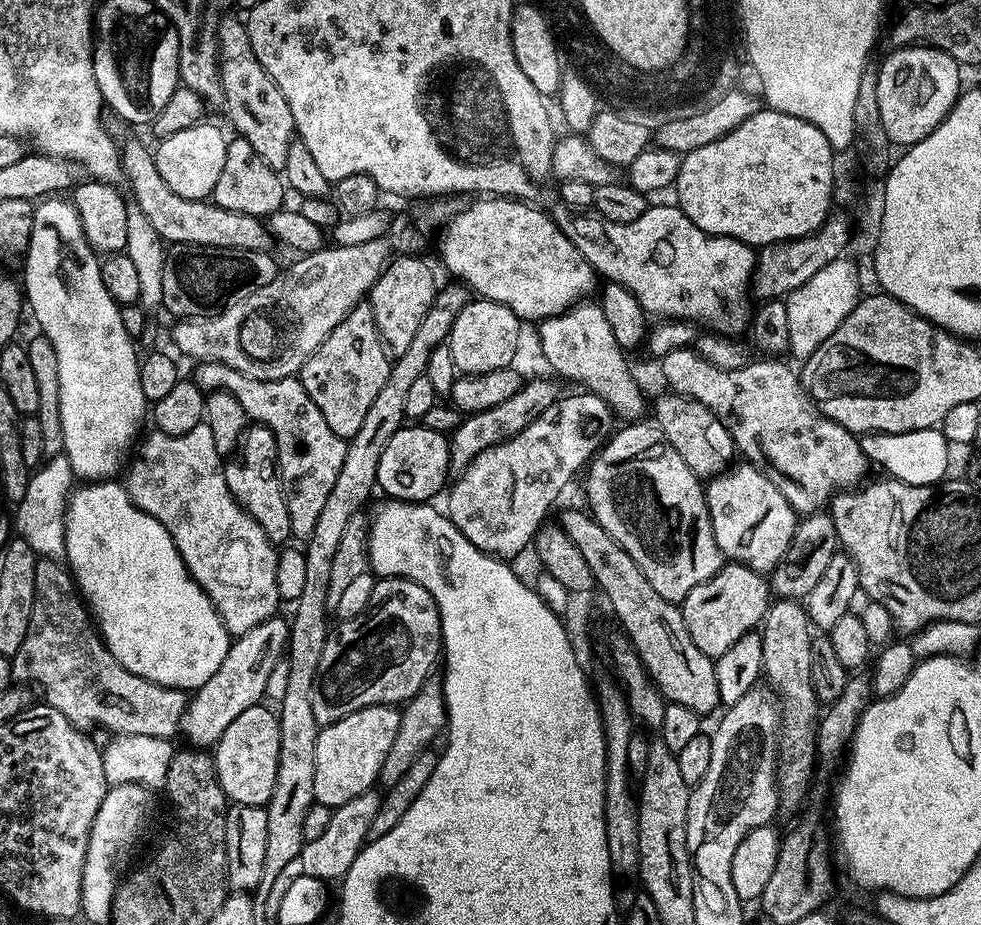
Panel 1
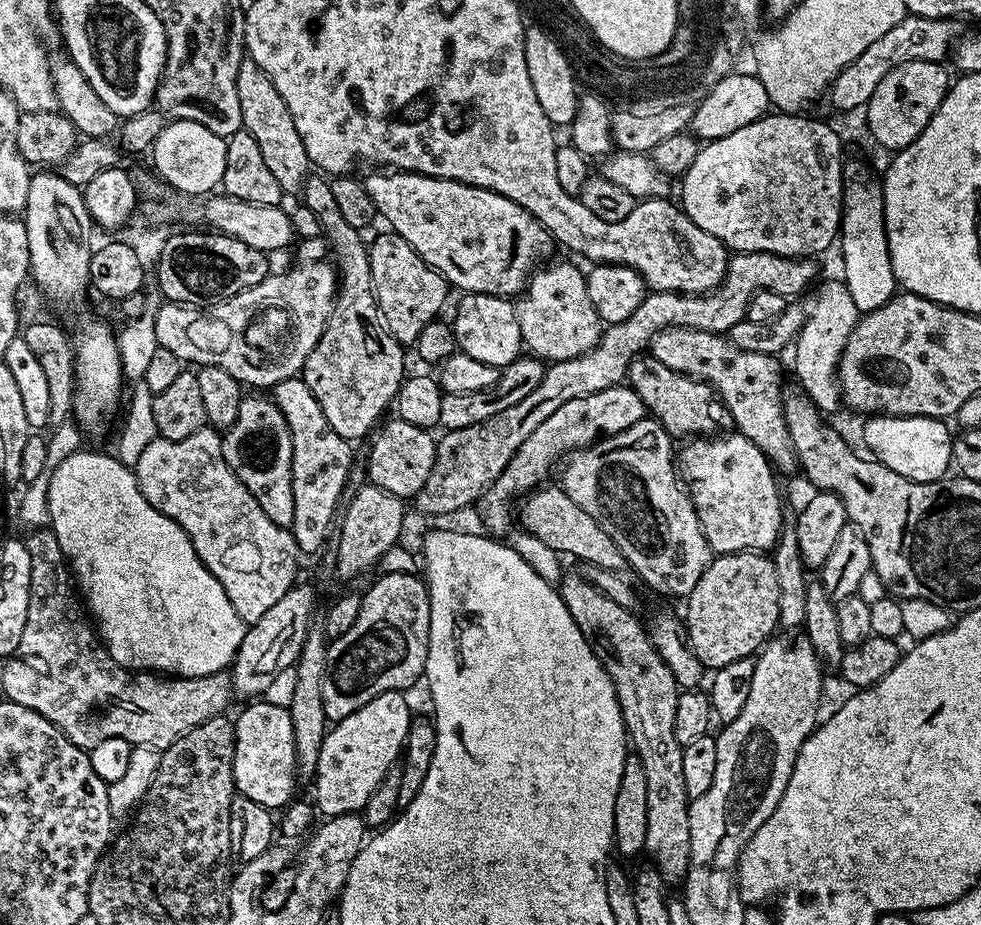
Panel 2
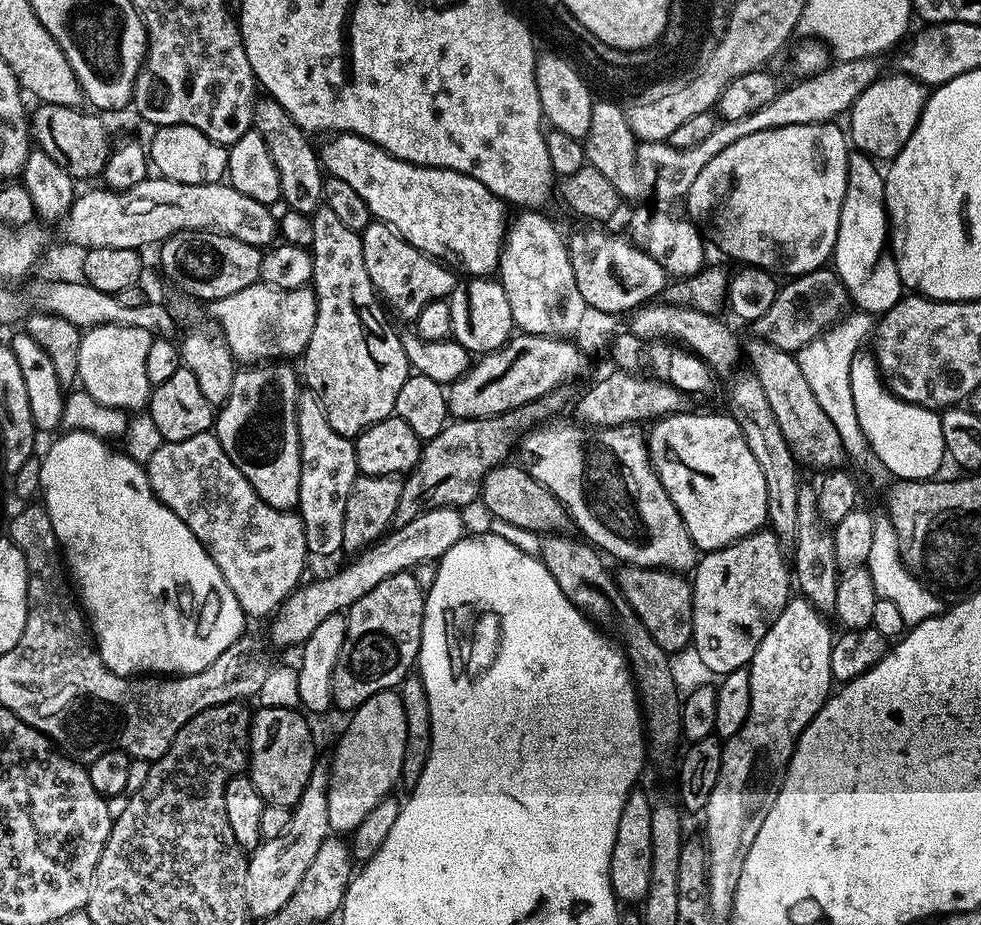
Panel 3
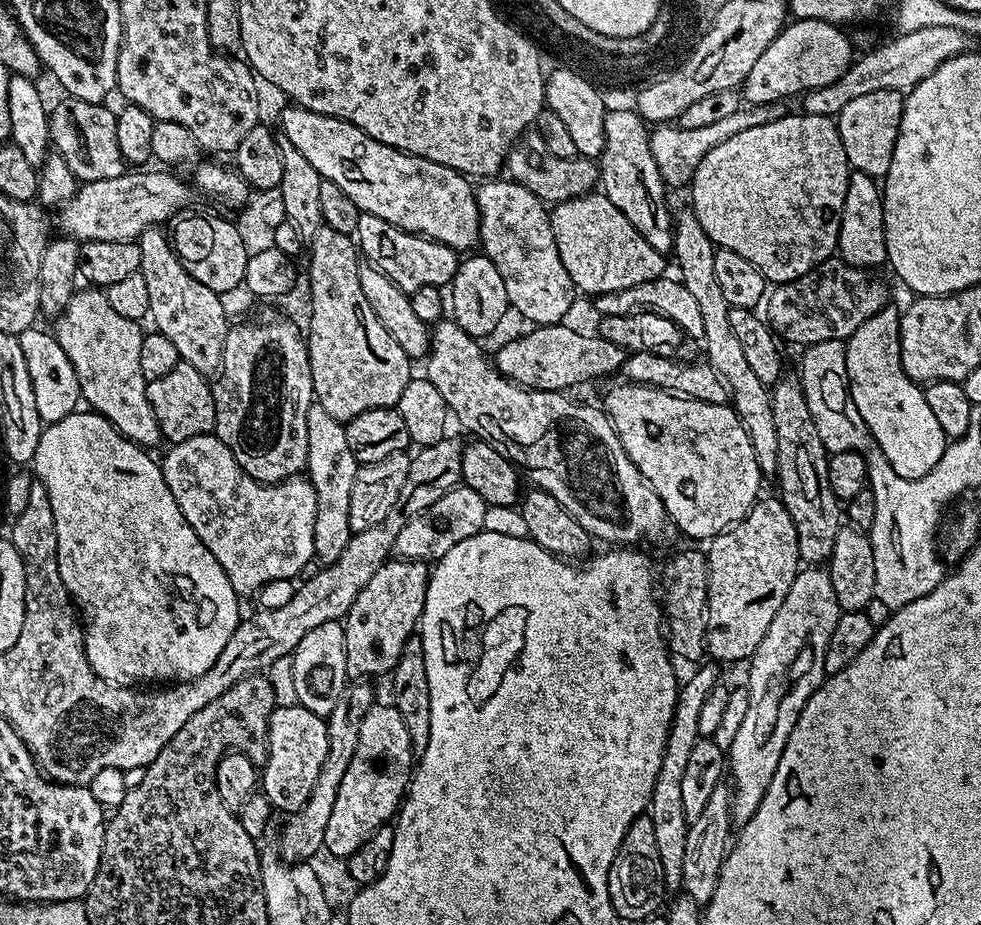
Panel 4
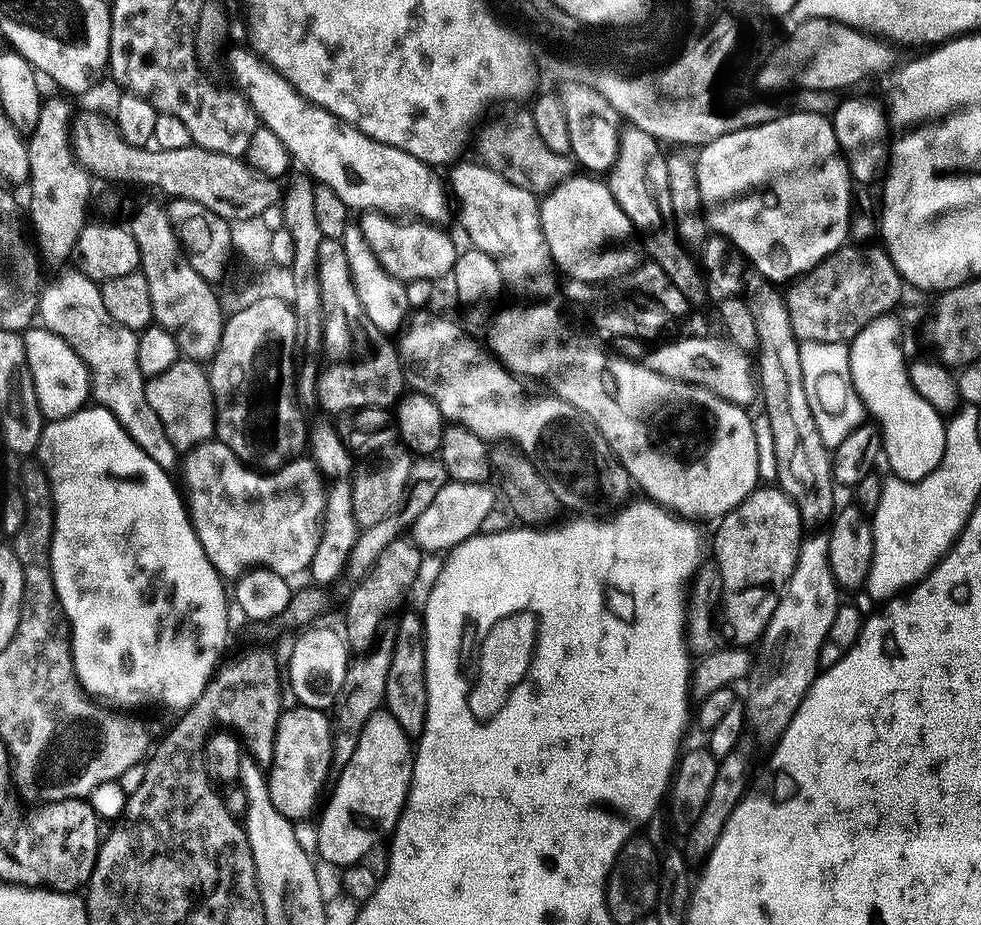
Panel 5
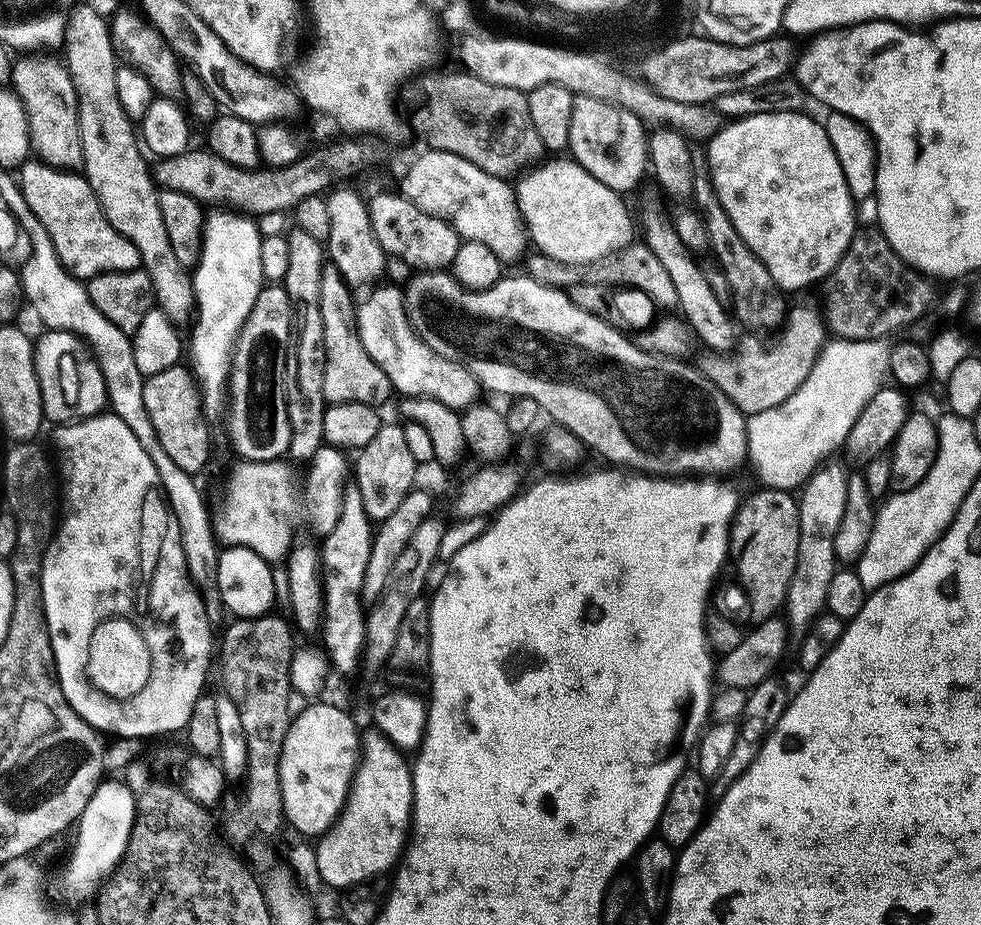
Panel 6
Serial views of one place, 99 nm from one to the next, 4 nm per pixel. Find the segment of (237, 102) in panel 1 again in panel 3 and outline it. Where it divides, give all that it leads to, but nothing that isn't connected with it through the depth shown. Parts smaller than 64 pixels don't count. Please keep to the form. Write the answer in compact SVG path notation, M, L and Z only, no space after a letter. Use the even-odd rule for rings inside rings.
M271 98L257 99L252 115L252 127L262 138L266 138L266 150L270 150L270 159L278 169L280 198L289 203L290 208L311 216L322 207L324 198L324 181L326 173L321 165L317 149L312 149L309 133L286 114L286 110L277 100Z

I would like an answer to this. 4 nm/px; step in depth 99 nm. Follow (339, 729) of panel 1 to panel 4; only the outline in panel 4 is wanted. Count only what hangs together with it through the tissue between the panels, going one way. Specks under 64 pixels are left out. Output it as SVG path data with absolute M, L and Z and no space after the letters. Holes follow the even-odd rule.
M373 703L362 718L362 730L358 733L358 746L354 758L346 766L342 786L338 786L338 798L334 798L334 811L326 822L323 851L332 856L346 858L362 846L362 842L389 823L399 813L414 771L414 753L410 734L406 734L406 722L391 703Z

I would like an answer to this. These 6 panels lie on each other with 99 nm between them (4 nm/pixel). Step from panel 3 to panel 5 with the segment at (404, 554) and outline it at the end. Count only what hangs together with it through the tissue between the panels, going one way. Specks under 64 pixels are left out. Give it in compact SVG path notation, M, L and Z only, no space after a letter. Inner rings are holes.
M449 480L444 484L442 490L438 490L434 502L430 502L430 506L426 506L426 510L422 510L422 514L418 514L418 518L412 523L410 536L420 547L421 553L444 554L457 548L463 540L477 535L486 514L489 514L498 504L497 489L487 488L488 486L484 482L458 482L457 480Z

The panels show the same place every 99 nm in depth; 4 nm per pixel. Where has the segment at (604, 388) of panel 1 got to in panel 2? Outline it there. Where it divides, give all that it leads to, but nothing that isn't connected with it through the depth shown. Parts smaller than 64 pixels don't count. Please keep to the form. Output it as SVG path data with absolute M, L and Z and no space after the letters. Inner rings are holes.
M551 264L532 273L515 301L523 347L545 362L578 358L582 350L599 344L602 331L598 310L590 302L585 273L572 264Z

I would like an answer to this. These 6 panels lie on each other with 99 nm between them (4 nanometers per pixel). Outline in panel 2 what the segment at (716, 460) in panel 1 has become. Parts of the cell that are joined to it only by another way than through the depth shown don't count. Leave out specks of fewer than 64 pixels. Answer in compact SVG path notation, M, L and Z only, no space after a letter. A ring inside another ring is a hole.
M639 356L631 363L627 381L642 398L651 419L659 422L673 438L711 438L733 427L732 415L718 402L708 384L670 370L651 356Z

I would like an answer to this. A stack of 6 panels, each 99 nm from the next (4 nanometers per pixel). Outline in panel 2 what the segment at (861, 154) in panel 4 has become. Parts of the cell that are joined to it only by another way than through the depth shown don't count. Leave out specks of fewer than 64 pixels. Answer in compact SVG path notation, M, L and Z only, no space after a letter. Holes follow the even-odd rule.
M902 62L902 66L894 66L882 82L874 90L867 102L868 128L872 139L884 148L899 150L910 146L926 130L930 118L938 110L942 98L948 92L950 79L943 63L934 62Z

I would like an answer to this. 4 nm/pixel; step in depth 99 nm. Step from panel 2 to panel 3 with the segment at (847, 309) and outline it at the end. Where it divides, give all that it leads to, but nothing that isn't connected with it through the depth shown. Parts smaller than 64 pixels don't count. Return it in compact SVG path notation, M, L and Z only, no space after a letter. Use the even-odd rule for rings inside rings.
M852 310L825 330L821 336L814 338L808 345L800 349L796 356L798 366L802 366L802 374L806 374L806 382L810 382L810 390L814 390L814 398L818 398L818 406L826 410L830 422L834 422L834 430L838 430L838 438L842 438L844 451L849 461L861 464L864 468L877 467L878 461L868 440L862 434L862 426L858 426L858 414L854 410L854 394L850 378L850 362L854 354L861 351L864 339L874 332L874 316L868 312Z

